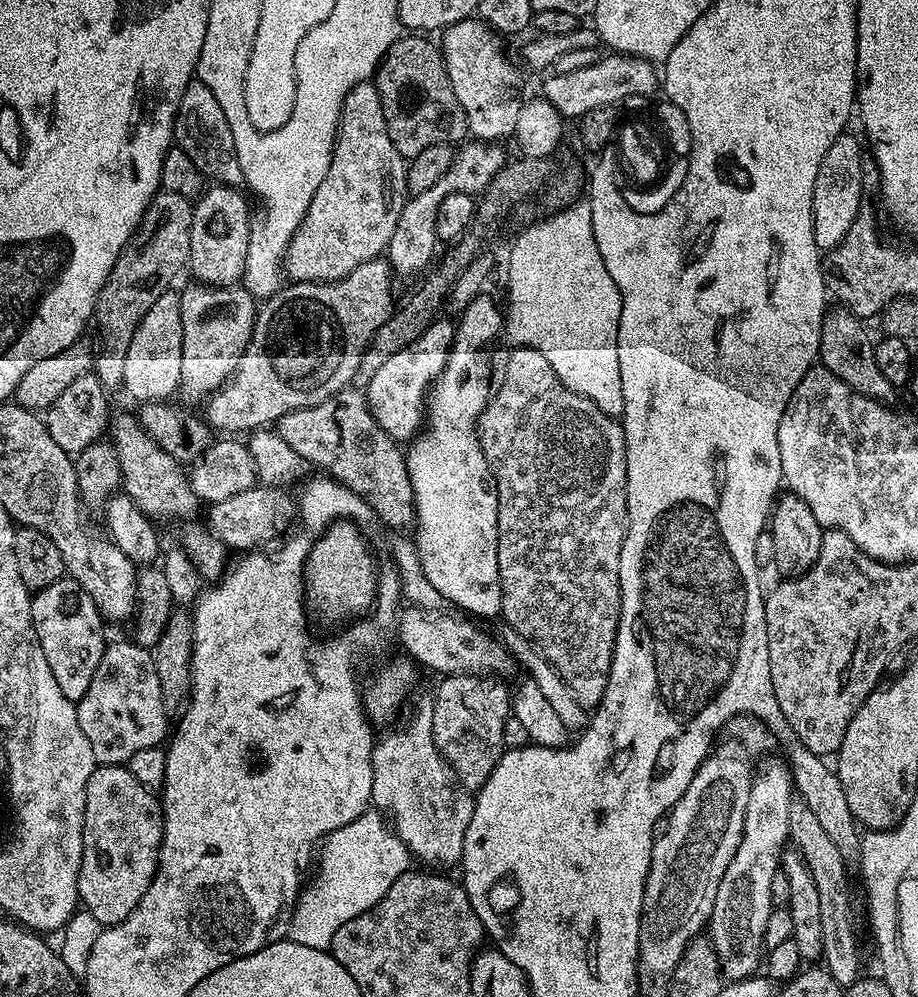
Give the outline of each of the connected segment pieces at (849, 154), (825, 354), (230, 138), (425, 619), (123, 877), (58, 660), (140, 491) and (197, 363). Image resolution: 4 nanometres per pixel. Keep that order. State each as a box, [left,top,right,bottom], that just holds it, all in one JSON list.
[[812,134,866,250],[819,310,898,402],[172,79,244,188],[398,606,514,678],[78,764,164,926],[32,578,106,702],[112,415,198,521],[179,282,258,405]]

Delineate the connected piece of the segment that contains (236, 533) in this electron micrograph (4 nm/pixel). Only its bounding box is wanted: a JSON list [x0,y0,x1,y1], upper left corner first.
[210,486,294,550]

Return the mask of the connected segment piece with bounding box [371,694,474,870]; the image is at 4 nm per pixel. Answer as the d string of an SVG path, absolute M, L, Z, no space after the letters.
M426 694L412 708L412 717L401 728L393 727L384 737L375 741L372 749L372 799L381 813L390 817L391 827L408 851L421 865L436 870L448 870L451 864L459 865L464 858L464 839L474 814L474 796L461 784L456 771L446 762L432 737L434 710L432 696Z

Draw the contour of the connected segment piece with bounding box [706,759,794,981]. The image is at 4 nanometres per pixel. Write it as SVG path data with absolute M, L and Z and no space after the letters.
M768 760L760 769L755 769L750 802L746 802L742 838L730 866L726 866L726 874L722 874L722 882L718 882L714 910L706 925L706 935L718 954L721 973L729 981L746 980L757 975L766 952L766 922L770 922L774 907L770 882L774 882L778 875L781 855L789 843L790 806L794 796L787 763L777 760Z

